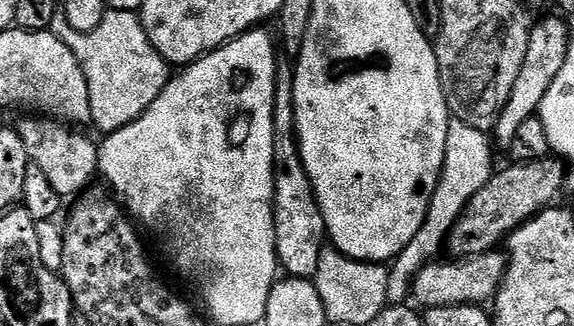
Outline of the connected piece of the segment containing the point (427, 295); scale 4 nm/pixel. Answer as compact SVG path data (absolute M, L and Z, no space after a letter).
M503 251L483 252L481 256L470 256L464 259L449 259L449 264L433 262L416 275L412 282L411 299L421 309L438 306L458 306L459 304L483 305L483 300L491 301L500 291L500 283L506 271L506 256Z

